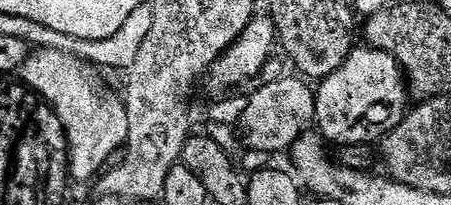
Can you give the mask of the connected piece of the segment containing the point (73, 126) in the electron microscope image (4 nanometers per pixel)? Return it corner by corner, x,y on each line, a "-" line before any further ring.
54,48
33,51
19,69
19,79
30,82
39,96
43,96
64,127
68,139
68,170
74,178
95,181
112,155
119,153
128,142
128,115
119,95
107,96
99,92
100,80
97,69
77,56
59,52

